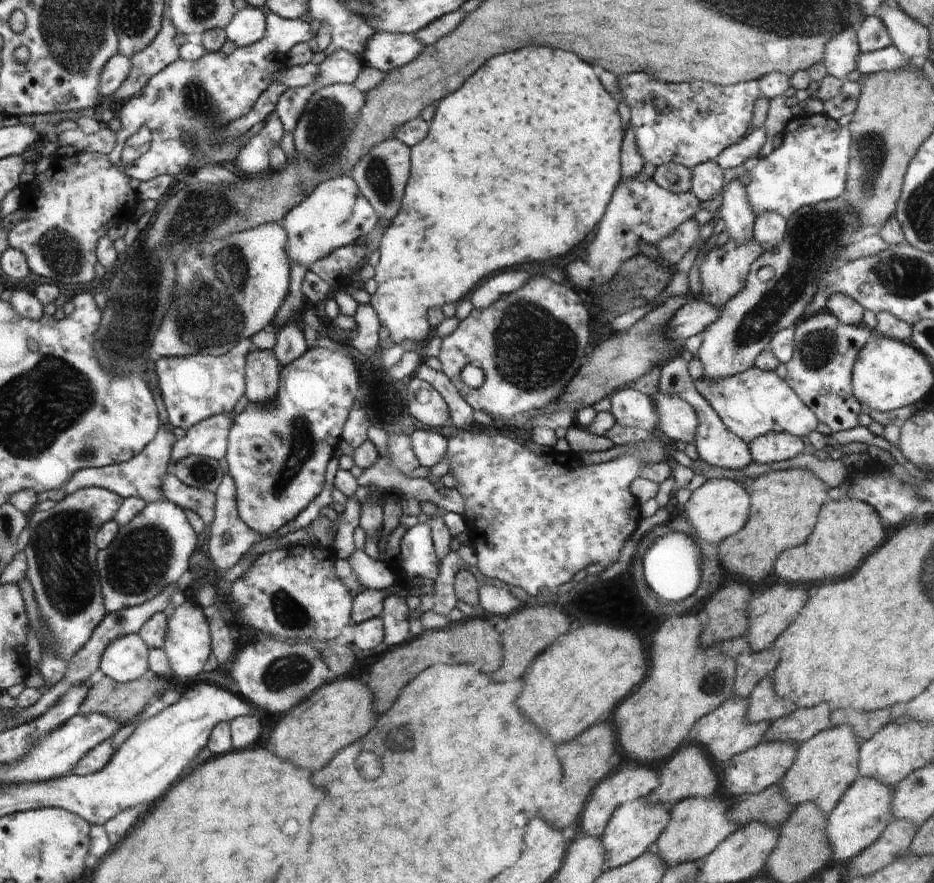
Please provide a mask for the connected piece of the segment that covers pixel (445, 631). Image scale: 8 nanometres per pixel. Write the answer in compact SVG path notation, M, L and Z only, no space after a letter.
M468 618L448 624L445 628L425 630L406 643L383 650L383 655L365 678L374 692L375 711L384 714L397 702L402 690L422 671L436 663L478 665L481 671L491 674L503 663L503 638L489 618Z

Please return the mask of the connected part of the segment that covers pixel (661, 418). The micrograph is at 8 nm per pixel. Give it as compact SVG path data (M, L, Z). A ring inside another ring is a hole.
M654 391L650 396L657 414L657 429L668 441L693 442L699 425L694 408L680 395Z

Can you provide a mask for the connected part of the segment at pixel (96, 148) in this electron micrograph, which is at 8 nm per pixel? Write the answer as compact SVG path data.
M104 125L93 135L85 134L78 128L65 130L59 134L57 146L58 148L71 146L75 148L76 152L95 152L109 155L113 151L116 141L115 132Z

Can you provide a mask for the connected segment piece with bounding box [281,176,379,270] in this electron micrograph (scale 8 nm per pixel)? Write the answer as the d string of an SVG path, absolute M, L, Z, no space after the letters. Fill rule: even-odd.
M339 176L321 183L312 195L285 216L282 228L289 239L285 251L290 261L310 270L314 263L334 251L352 245L360 236L366 238L368 232L377 227L378 218L373 205L351 176Z

